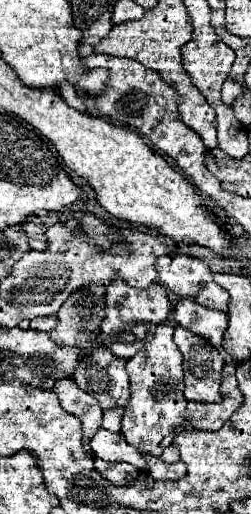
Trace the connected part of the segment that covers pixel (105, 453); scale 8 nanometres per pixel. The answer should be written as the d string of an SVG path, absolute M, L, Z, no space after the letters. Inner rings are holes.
M98 429L96 435L90 441L90 447L98 459L104 461L124 461L134 465L136 469L144 469L144 457L142 453L128 445L120 433L112 433L106 429Z

